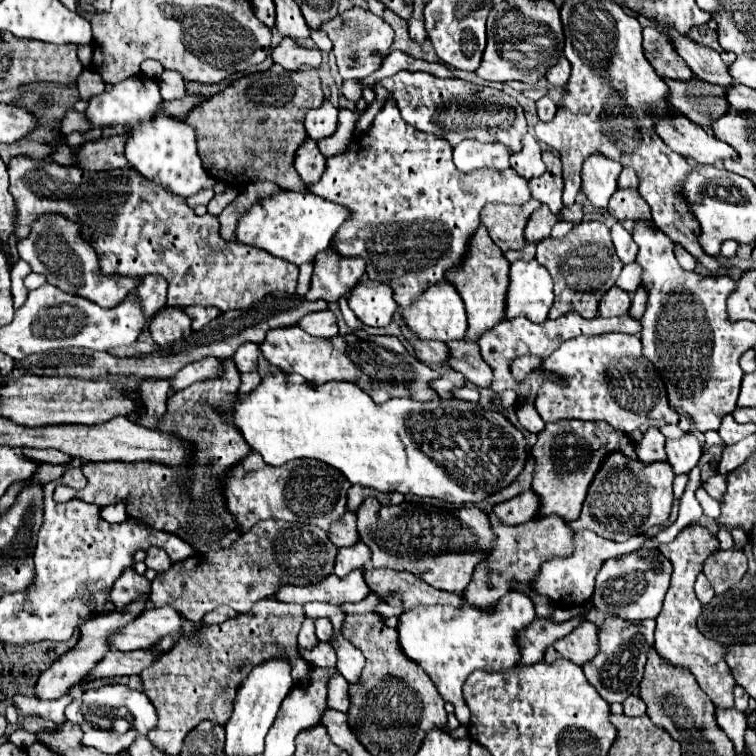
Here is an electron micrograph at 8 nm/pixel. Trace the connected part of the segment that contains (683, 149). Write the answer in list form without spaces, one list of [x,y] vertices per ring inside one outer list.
[[[675,114],[669,120],[661,120],[655,126],[655,132],[671,150],[699,164],[721,164],[725,160],[737,160],[737,152],[727,142],[717,140],[711,132],[703,130],[681,114]]]

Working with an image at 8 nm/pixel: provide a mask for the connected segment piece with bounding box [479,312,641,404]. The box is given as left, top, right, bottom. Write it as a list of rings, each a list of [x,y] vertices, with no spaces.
[[[569,312],[557,320],[547,320],[543,324],[533,324],[523,316],[517,316],[515,320],[505,320],[501,324],[497,324],[495,328],[487,330],[481,338],[479,338],[479,348],[481,348],[481,356],[483,360],[493,368],[495,378],[491,384],[493,392],[505,392],[505,390],[515,390],[519,396],[519,404],[535,404],[537,398],[537,390],[541,386],[541,382],[545,382],[545,378],[549,378],[549,382],[561,382],[561,378],[557,378],[557,374],[545,374],[543,364],[539,368],[535,368],[533,372],[527,374],[525,380],[515,380],[513,372],[511,372],[511,362],[519,356],[539,356],[541,360],[549,358],[549,354],[553,350],[557,350],[565,340],[575,338],[575,336],[599,336],[605,332],[623,332],[623,334],[639,334],[641,332],[641,324],[637,320],[633,320],[629,314],[619,316],[619,318],[591,318],[585,320],[576,312]]]

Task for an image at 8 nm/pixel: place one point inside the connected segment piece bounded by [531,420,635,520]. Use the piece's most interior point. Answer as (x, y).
(568, 453)

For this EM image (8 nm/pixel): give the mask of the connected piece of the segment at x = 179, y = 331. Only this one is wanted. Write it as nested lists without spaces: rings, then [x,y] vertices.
[[[165,306],[153,322],[149,322],[149,332],[159,346],[171,346],[191,334],[191,318],[183,314],[181,308]]]

